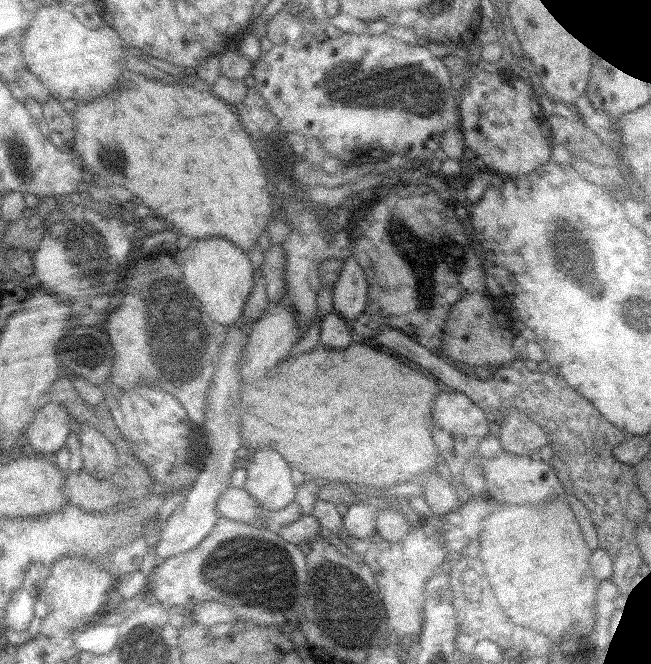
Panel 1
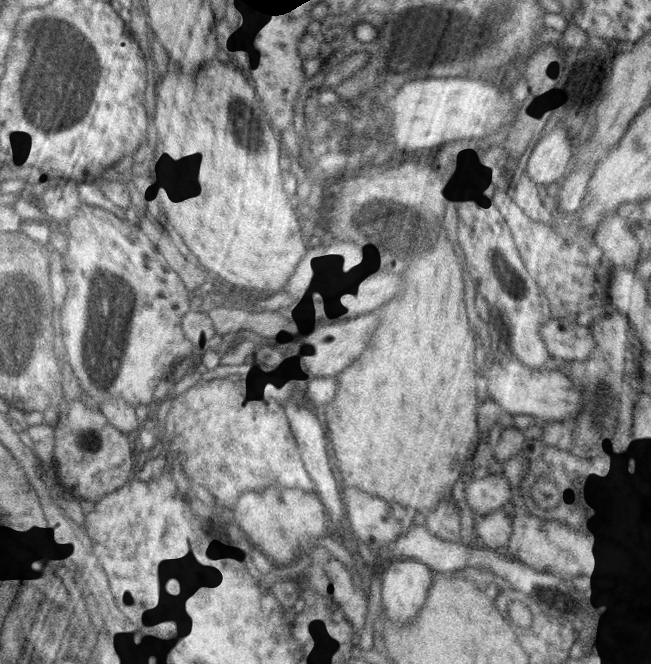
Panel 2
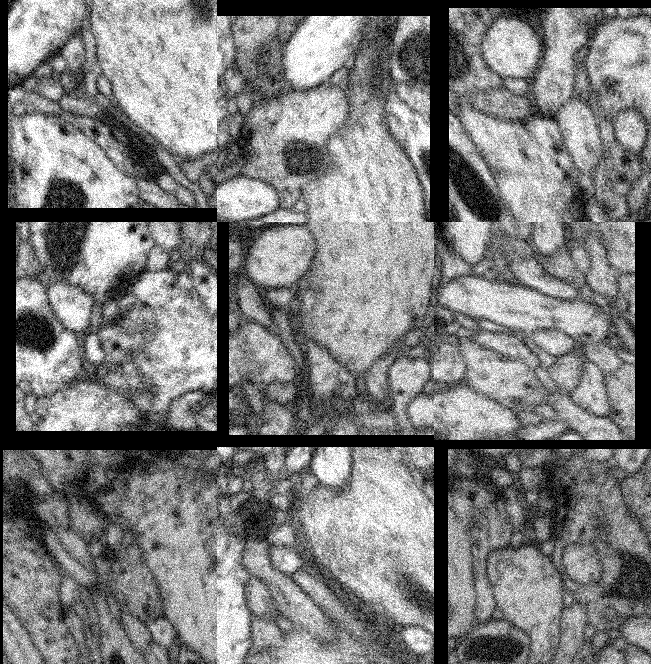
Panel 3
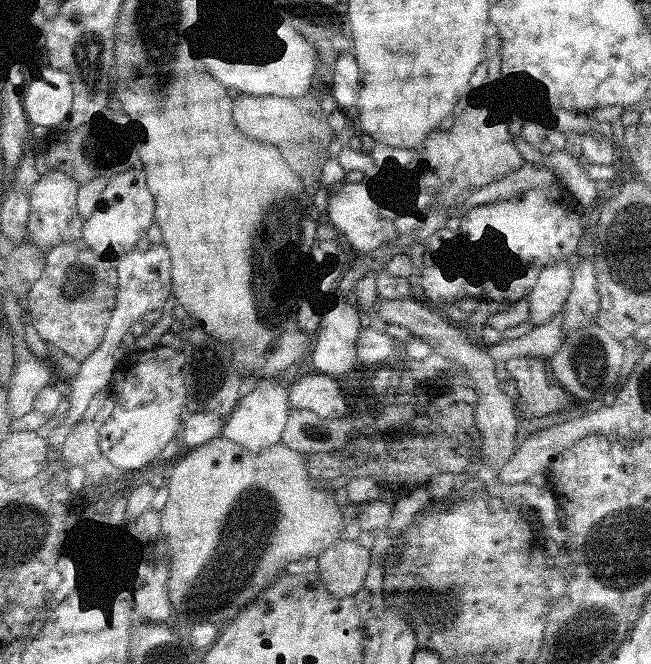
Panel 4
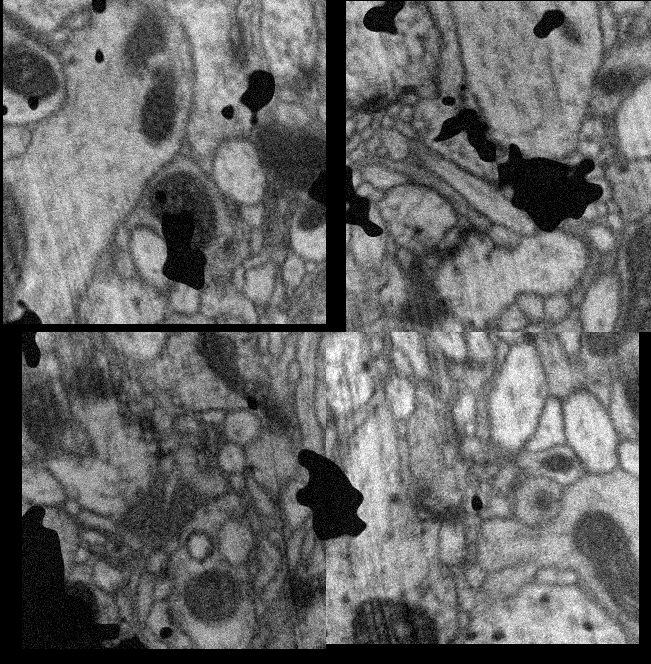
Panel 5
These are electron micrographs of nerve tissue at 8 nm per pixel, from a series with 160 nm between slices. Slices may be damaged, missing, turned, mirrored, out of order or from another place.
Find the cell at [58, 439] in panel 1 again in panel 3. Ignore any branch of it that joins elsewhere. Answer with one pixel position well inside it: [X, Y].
[511, 52]

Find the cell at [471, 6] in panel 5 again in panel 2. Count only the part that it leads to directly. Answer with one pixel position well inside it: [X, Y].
[219, 196]

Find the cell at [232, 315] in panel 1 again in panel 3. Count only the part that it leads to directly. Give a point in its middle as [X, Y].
[239, 199]

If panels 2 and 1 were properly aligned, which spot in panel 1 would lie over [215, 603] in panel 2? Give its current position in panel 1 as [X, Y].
[573, 305]

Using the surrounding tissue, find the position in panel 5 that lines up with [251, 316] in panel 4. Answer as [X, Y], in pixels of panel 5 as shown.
[625, 359]

